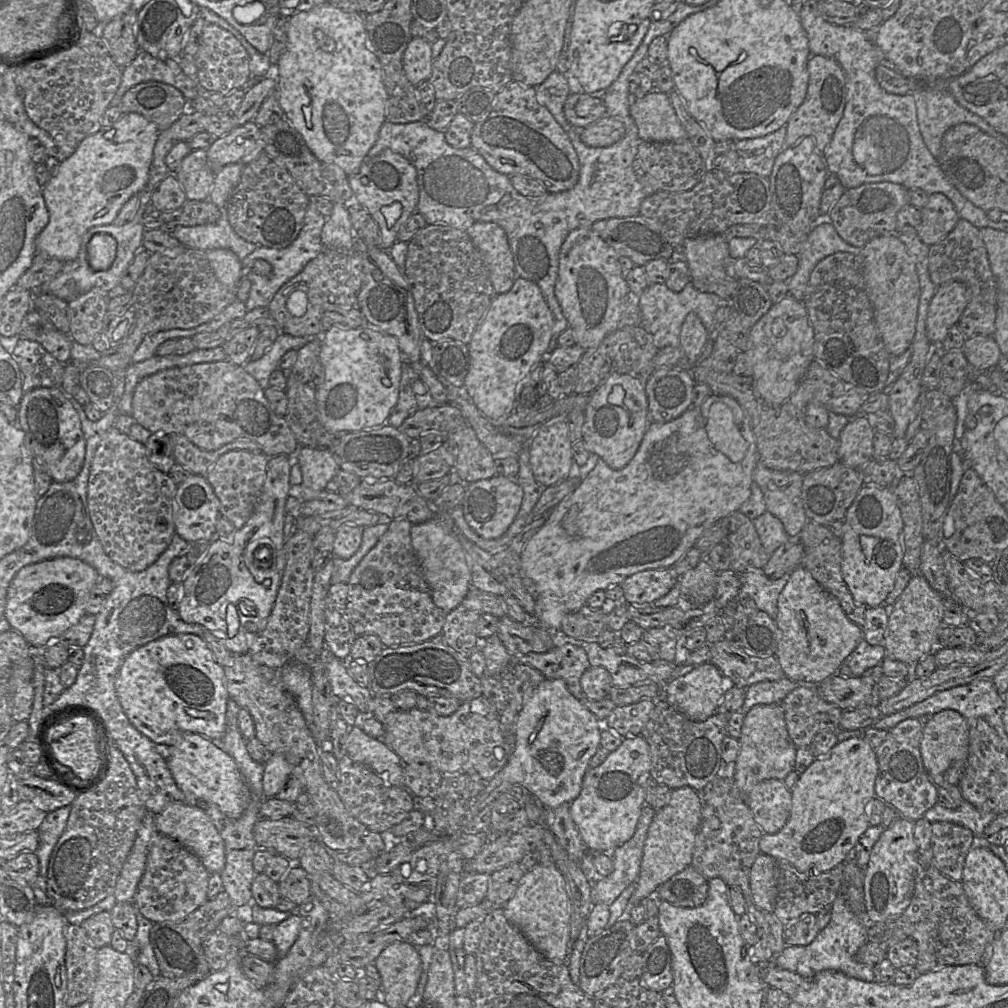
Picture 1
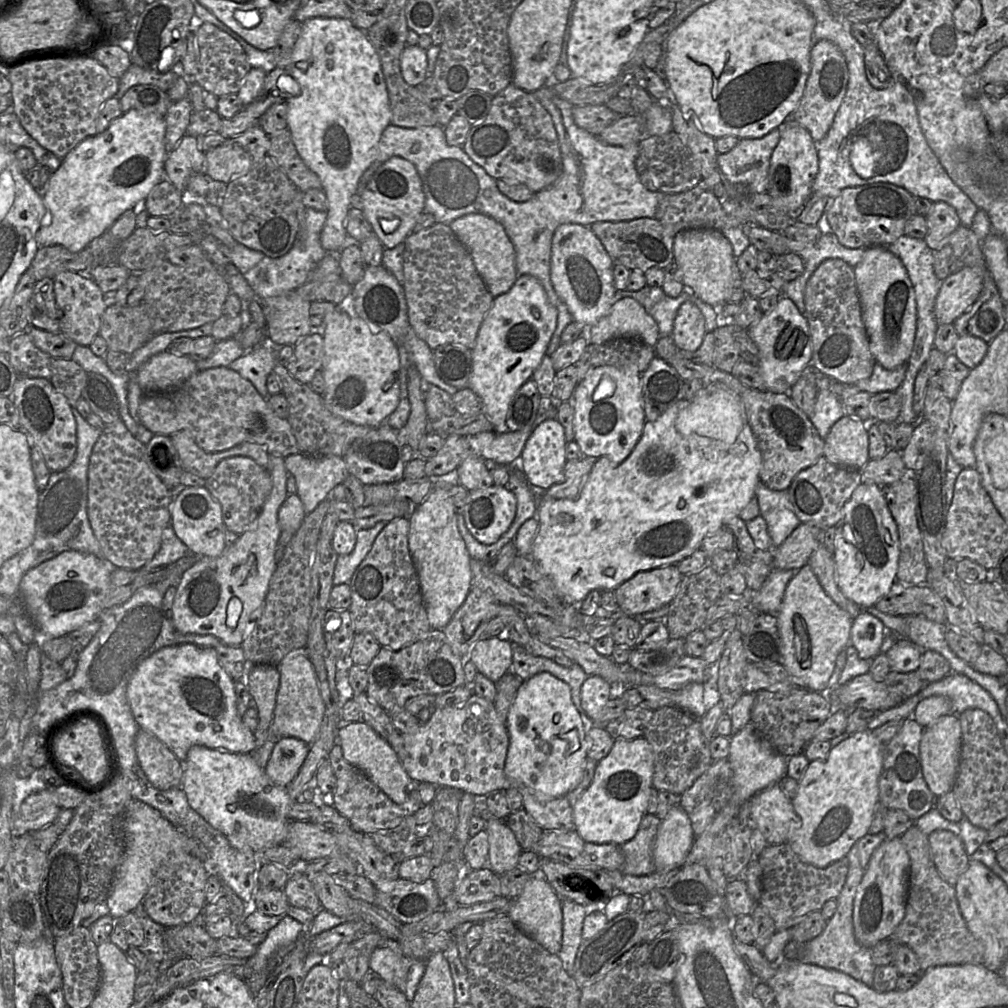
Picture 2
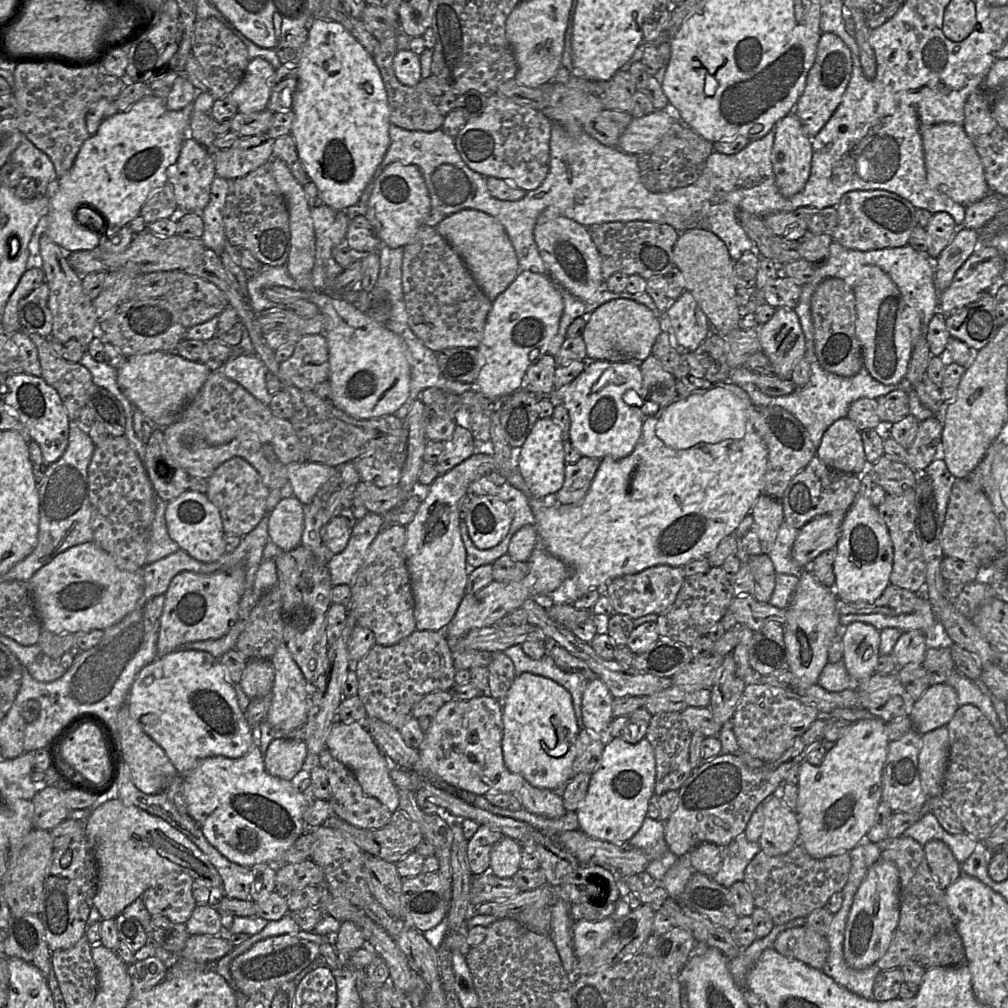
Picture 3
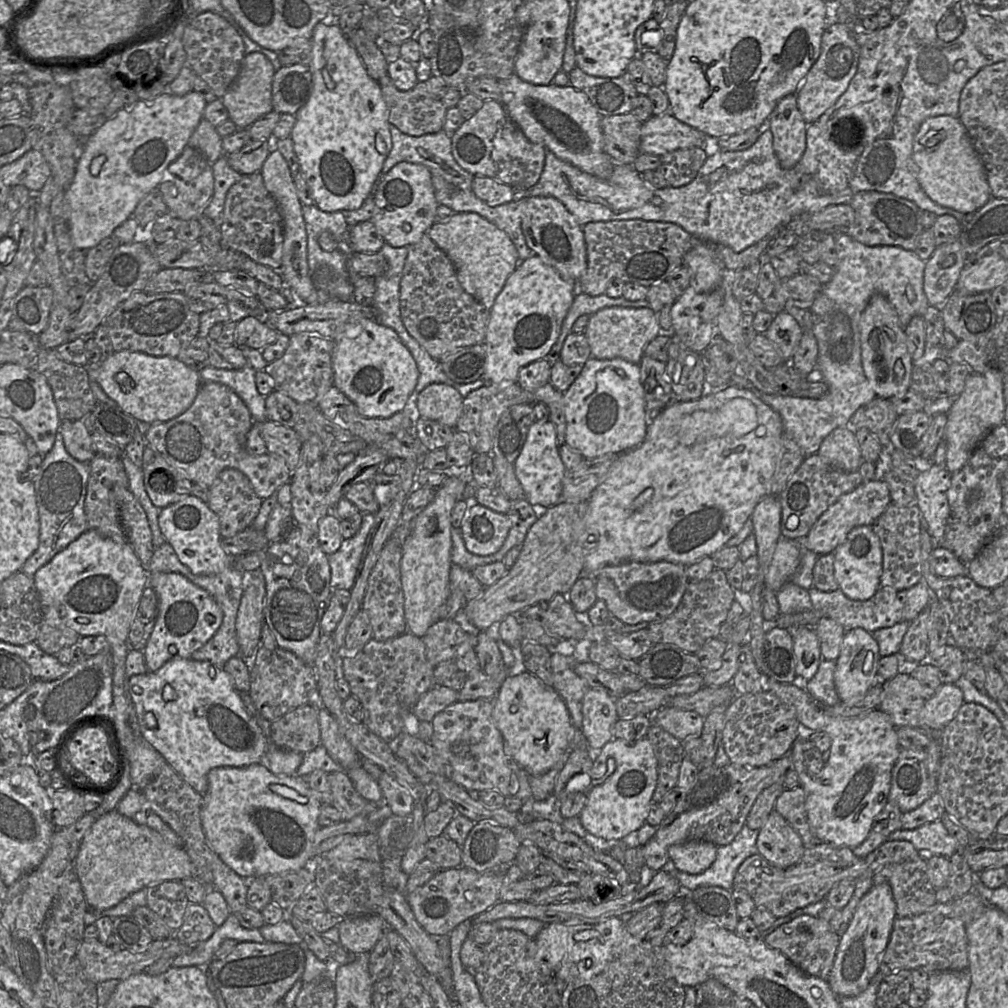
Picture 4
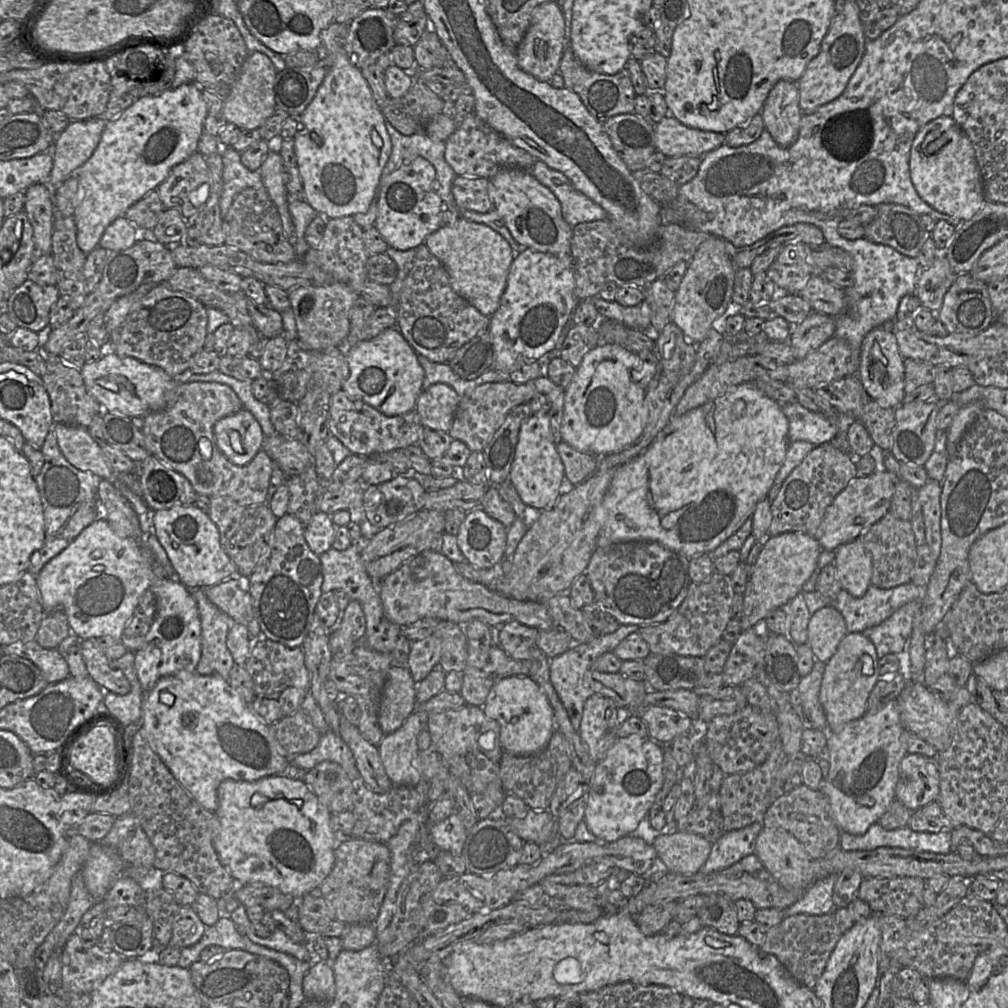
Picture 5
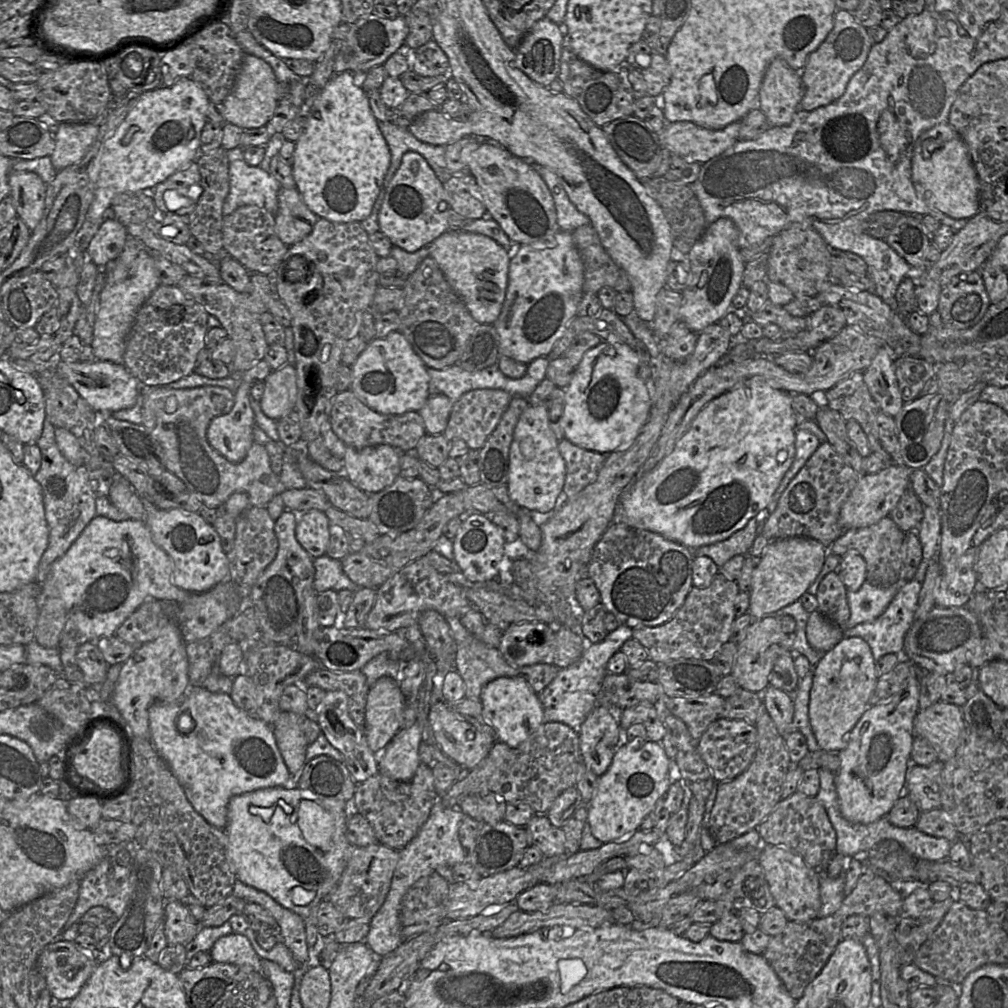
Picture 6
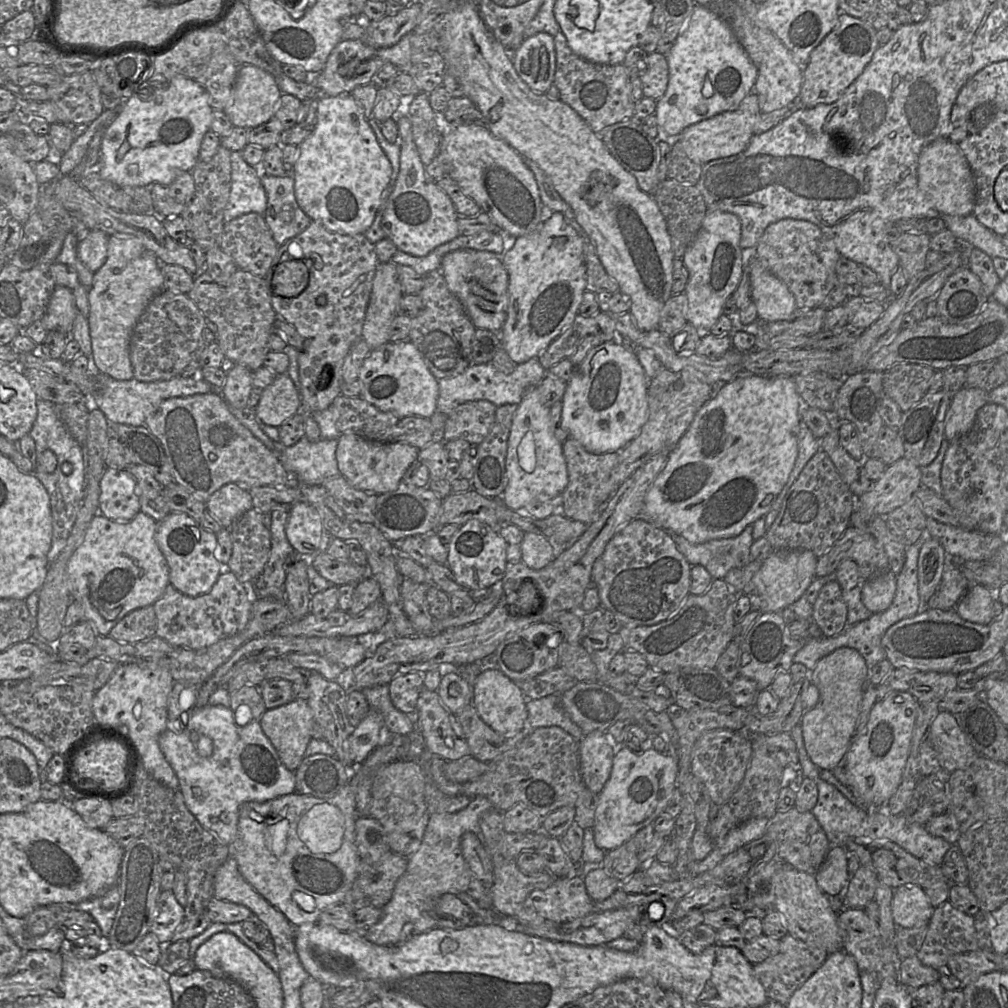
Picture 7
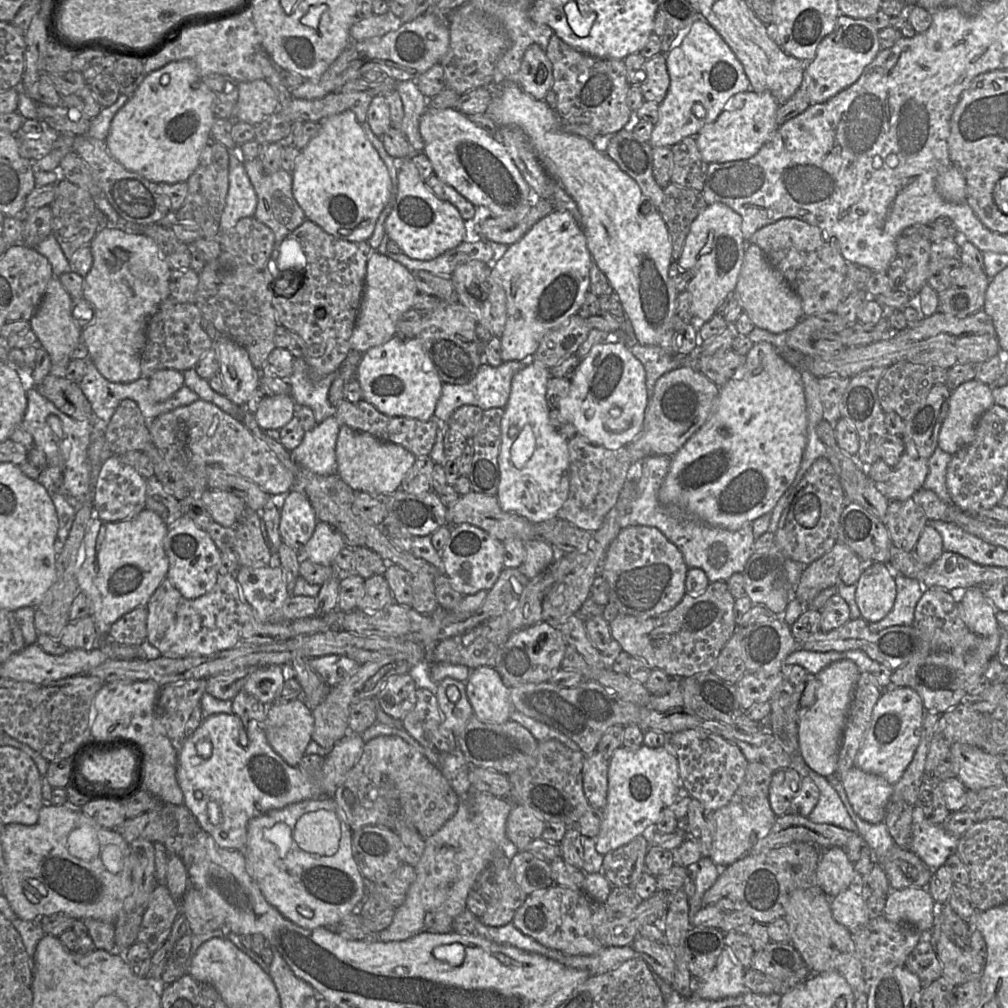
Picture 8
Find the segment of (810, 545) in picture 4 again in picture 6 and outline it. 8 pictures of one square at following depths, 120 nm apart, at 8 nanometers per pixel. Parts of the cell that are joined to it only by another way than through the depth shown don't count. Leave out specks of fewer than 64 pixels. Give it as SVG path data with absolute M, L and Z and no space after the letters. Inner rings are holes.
M893 462L878 473L861 475L841 507L839 526L842 531L868 527L887 517L910 487L910 471L903 464Z

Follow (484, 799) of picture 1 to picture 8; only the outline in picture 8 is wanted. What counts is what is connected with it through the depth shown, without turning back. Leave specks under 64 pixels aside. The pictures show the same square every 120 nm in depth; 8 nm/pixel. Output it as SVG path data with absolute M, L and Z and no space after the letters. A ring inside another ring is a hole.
M475 668L465 683L469 702L481 722L503 723L510 720L510 713L515 710L510 690L495 668Z

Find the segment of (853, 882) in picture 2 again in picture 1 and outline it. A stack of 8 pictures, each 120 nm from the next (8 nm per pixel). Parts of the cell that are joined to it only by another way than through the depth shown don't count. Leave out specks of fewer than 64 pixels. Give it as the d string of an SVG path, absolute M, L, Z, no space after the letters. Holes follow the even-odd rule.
M841 893L837 895L831 906L829 923L810 944L805 946L786 945L780 954L774 956L773 962L779 968L797 973L804 979L812 979L816 973L823 970L833 970L865 982L874 982L873 967L856 959L858 950L867 942L867 928L862 920L847 907Z

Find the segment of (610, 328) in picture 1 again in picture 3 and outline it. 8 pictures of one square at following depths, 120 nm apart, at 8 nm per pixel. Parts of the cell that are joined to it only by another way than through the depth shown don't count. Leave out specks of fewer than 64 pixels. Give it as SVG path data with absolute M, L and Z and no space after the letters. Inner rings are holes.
M549 207L536 222L534 239L549 276L572 295L581 300L589 300L605 288L601 257L586 226L560 215L555 207Z

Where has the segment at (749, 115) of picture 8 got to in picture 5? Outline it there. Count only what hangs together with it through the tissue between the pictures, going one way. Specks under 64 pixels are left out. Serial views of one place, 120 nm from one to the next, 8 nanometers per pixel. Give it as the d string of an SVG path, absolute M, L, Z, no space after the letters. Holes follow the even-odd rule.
M668 115L654 125L656 150L666 157L702 158L725 143L725 134L688 127Z

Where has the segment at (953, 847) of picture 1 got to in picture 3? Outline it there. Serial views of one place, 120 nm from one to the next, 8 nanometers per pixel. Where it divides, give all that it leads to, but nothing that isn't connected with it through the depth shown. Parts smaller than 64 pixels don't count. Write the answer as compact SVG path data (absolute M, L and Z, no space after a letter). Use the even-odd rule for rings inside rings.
M931 840L923 847L934 878L945 890L962 875L961 864L956 860L951 849L941 840Z

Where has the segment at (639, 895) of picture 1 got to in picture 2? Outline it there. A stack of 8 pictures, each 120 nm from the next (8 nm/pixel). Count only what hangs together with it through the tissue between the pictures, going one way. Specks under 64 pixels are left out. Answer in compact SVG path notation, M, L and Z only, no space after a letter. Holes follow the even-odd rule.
M674 805L661 821L653 845L655 872L679 870L695 840L687 813Z

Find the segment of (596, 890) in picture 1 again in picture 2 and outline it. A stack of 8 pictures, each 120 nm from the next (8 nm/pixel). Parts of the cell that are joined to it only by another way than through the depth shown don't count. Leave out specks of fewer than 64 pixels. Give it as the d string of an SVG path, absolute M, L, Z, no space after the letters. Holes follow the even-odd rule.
M646 813L636 835L621 845L625 857L622 873L644 876L655 872L653 845L661 821L655 814Z

